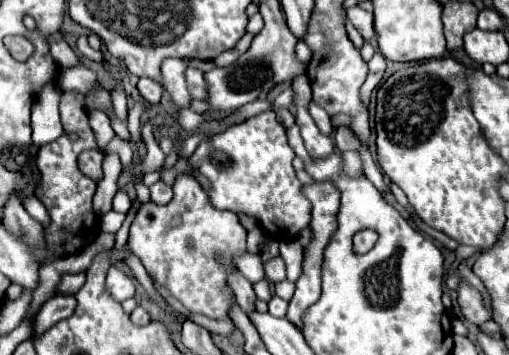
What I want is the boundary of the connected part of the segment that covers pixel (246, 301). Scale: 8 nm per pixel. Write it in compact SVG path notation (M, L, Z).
M237 271L229 273L229 285L231 289L235 291L235 299L237 299L237 305L245 311L245 313L253 313L255 311L255 301L257 301L257 295L253 291L253 285Z

